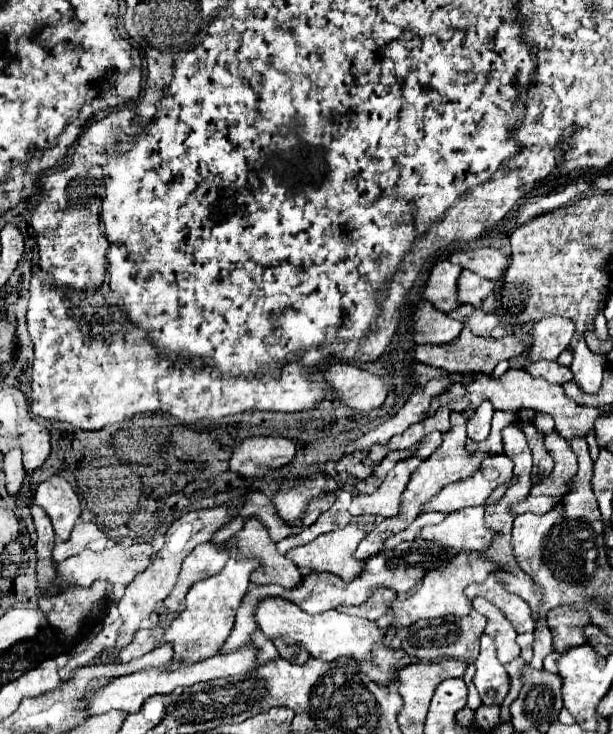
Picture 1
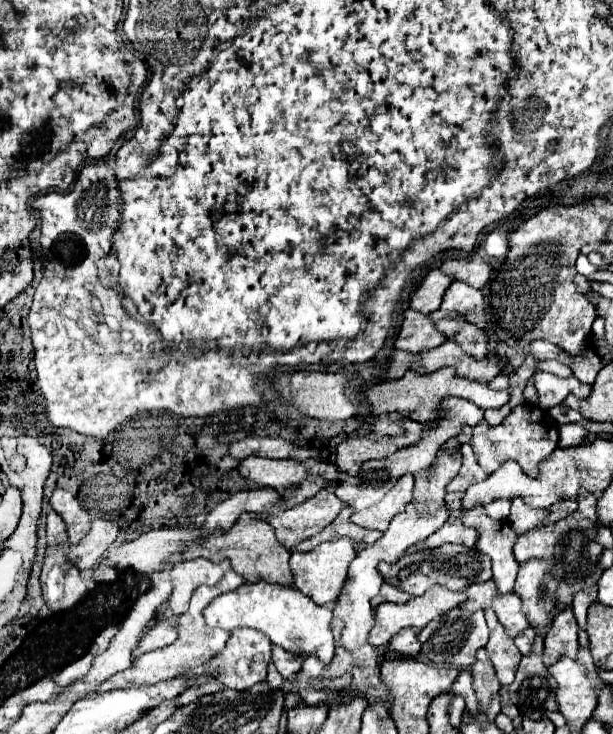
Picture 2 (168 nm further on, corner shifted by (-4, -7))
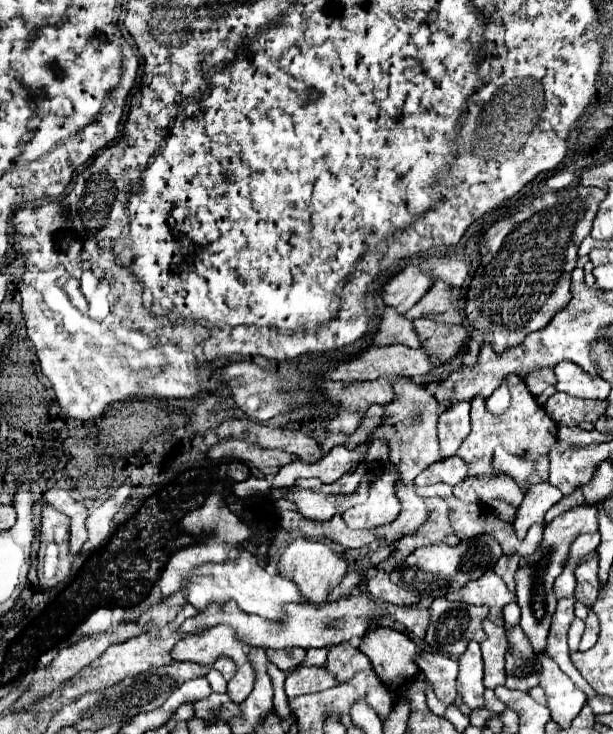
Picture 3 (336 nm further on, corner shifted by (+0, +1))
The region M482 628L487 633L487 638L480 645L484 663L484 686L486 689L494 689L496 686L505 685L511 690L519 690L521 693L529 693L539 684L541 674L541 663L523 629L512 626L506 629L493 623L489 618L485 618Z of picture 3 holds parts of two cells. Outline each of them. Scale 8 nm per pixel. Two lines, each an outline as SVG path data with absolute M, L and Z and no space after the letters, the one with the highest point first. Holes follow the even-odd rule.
M487 617L483 620L482 628L487 633L486 640L480 645L484 663L484 686L486 689L494 689L506 681L505 655L509 648L507 629Z
M512 626L506 631L509 648L505 655L506 681L504 685L511 690L529 693L539 684L541 663L523 629Z

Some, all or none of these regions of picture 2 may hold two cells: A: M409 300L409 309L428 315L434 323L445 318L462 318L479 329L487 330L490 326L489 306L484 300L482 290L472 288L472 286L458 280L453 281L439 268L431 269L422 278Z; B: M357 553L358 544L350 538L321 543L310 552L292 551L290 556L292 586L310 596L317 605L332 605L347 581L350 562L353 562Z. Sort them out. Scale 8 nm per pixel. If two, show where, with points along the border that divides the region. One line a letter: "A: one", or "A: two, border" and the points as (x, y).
A: two, border (453, 281), (444, 292), (440, 306), (428, 315)
B: one

